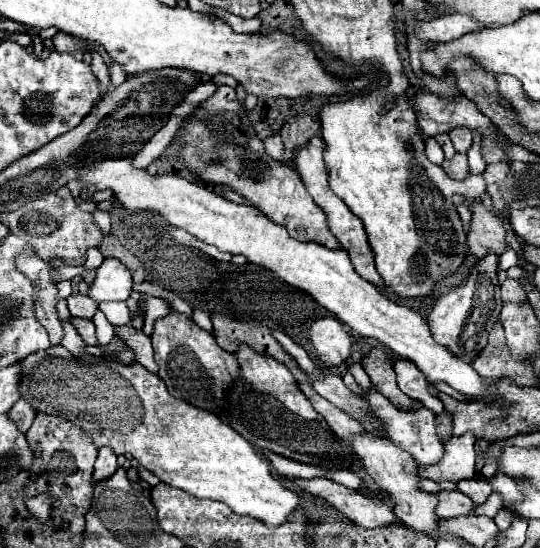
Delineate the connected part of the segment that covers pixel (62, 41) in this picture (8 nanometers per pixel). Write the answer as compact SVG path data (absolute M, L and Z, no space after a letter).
M58 31L52 41L54 41L54 47L56 47L58 53L70 53L70 55L80 53L80 55L84 55L84 53L90 51L90 45L88 45L86 39L78 39L78 37L70 35L70 33Z

